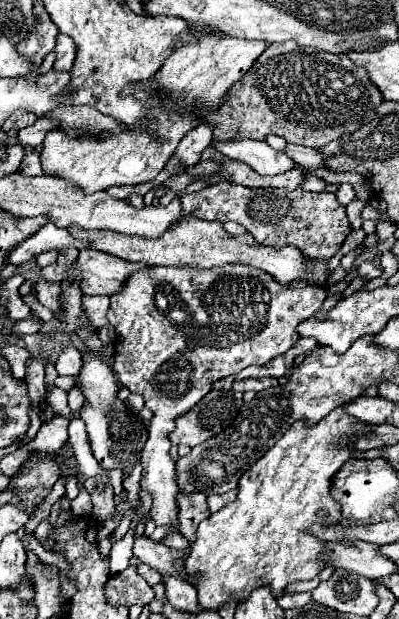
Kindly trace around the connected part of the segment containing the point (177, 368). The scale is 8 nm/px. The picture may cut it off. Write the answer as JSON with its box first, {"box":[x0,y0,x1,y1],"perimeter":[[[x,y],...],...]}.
{"box":[108,266,326,562],"perimeter":[[[154,266],[144,268],[130,278],[124,280],[124,286],[118,294],[110,296],[110,308],[108,308],[108,322],[114,326],[118,338],[114,344],[114,358],[112,358],[112,370],[116,374],[116,380],[120,386],[128,388],[134,394],[140,394],[146,402],[146,408],[154,412],[154,418],[148,428],[148,442],[144,446],[140,464],[142,464],[142,480],[140,486],[150,494],[152,508],[150,518],[156,526],[166,526],[170,532],[164,536],[164,544],[172,550],[180,552],[180,562],[184,562],[190,554],[190,542],[180,532],[178,524],[178,486],[174,482],[176,468],[174,460],[170,458],[170,440],[166,434],[174,430],[174,418],[178,414],[184,414],[190,410],[198,400],[202,400],[212,384],[224,376],[238,374],[250,364],[266,364],[274,356],[284,354],[290,350],[298,334],[294,334],[298,322],[304,322],[306,318],[314,316],[318,310],[322,310],[322,304],[326,300],[326,288],[308,284],[304,280],[290,282],[282,286],[276,282],[270,274],[266,274],[260,268],[252,266],[218,266],[212,270],[198,270],[198,268],[172,268],[172,266]]]}

